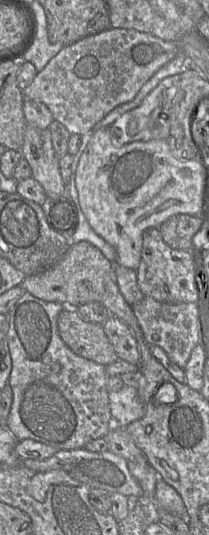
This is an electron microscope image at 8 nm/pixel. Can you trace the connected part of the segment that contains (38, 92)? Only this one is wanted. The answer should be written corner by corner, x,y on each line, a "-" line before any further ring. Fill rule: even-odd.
109,28
64,46
24,88
24,99
43,103
70,134
83,135
115,107
133,100
142,86
180,51
177,43
134,29

